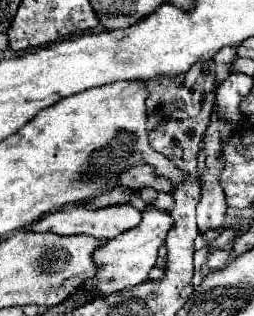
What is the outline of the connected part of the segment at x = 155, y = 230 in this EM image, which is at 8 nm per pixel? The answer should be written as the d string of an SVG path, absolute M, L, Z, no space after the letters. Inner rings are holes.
M146 211L142 215L142 221L136 227L118 235L114 241L108 241L104 247L96 249L94 261L96 261L98 273L94 279L84 281L84 289L88 289L94 295L110 295L110 293L122 291L126 287L144 283L148 279L150 269L156 265L158 249L166 243L166 235L172 227L174 227L174 219L170 217L170 213Z

